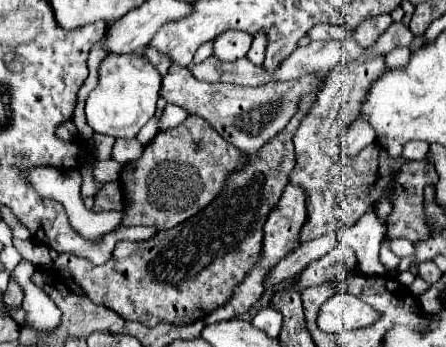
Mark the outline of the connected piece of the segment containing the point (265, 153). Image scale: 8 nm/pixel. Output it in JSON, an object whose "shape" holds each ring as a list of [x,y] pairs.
{"shape":[[[316,93],[304,97],[290,123],[268,141],[244,169],[234,171],[222,193],[196,213],[196,217],[190,217],[170,231],[158,231],[158,235],[146,243],[120,241],[112,259],[100,267],[84,257],[60,253],[54,261],[54,271],[62,277],[72,275],[94,303],[112,307],[126,321],[138,321],[150,327],[158,321],[188,325],[204,319],[232,297],[232,289],[244,281],[246,273],[258,261],[266,215],[278,203],[294,167],[292,135],[314,99]]]}

